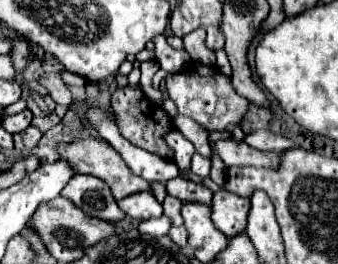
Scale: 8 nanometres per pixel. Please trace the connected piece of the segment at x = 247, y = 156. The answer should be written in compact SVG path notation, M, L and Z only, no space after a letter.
M223 139L223 141L213 141L209 145L211 145L211 151L215 155L219 155L227 167L233 167L233 165L253 165L253 167L263 165L263 167L275 169L275 165L279 165L277 153L263 153L263 151L257 151L249 145L245 145L245 143L235 143L231 139Z

